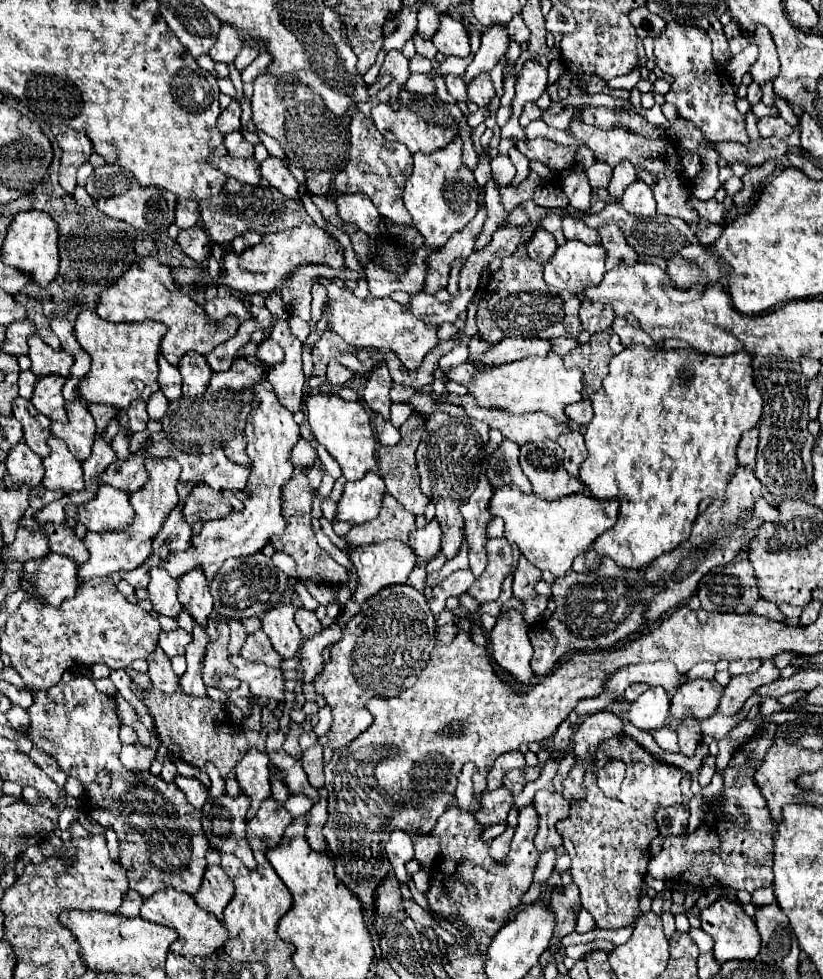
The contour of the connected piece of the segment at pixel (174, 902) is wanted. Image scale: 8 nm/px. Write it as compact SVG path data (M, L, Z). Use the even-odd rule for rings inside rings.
M175 889L157 891L149 899L145 899L145 903L141 907L141 917L151 923L159 923L159 925L167 925L167 927L175 929L179 939L171 945L171 951L185 955L185 957L209 957L209 955L217 953L229 937L225 925L213 913L201 909L189 893L181 893Z

